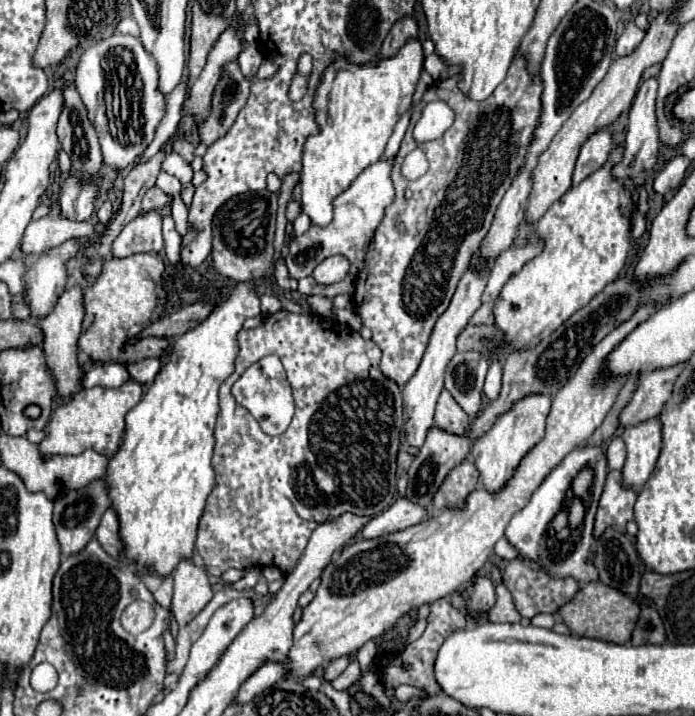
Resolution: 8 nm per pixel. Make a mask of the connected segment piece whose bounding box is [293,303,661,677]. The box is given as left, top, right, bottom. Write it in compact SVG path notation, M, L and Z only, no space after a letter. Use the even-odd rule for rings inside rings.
M641 303L627 321L615 327L593 347L593 351L579 365L577 373L553 397L545 437L521 459L513 477L503 485L503 489L489 493L485 487L477 487L467 495L463 507L445 507L433 519L407 527L405 531L389 533L377 539L359 539L351 543L335 563L325 567L315 599L303 609L303 619L295 625L295 675L307 677L329 659L357 651L367 641L389 631L389 627L393 627L393 619L397 619L401 611L409 611L409 607L419 609L423 603L433 603L451 595L485 565L495 543L503 537L507 523L519 509L525 507L531 493L541 485L545 475L549 475L549 471L553 471L553 467L557 467L557 463L561 463L561 459L573 451L573 447L585 445L593 431L601 425L627 381L627 377L605 377L603 361L639 323L649 319L659 307L659 303ZM317 639L325 643L325 651L317 651L317 647L313 647Z

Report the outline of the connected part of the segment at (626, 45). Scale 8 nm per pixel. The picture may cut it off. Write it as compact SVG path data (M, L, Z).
M633 21L625 23L625 29L623 29L621 37L617 39L617 47L615 47L617 57L631 55L635 51L635 47L643 41L643 37L645 37L645 31L641 31Z

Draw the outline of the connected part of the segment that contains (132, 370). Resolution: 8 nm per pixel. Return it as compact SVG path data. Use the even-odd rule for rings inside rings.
M153 357L125 365L129 377L141 385L147 385L153 381L153 375L157 375L157 367L161 367L161 361L153 359Z

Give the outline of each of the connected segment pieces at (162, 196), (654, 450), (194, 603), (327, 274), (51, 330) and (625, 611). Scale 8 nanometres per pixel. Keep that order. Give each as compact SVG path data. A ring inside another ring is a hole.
M151 187L145 197L143 197L143 211L153 211L153 209L161 209L165 205L171 203L171 197L167 193L163 193L157 187Z
M655 417L639 425L629 425L623 429L621 437L627 445L627 461L623 465L625 483L639 493L661 453L661 421Z
M181 559L173 571L175 593L173 593L173 613L177 623L187 625L213 597L207 567L197 565L193 559Z
M333 255L315 267L313 279L319 285L333 285L343 281L347 271L349 271L349 261L343 255Z
M75 285L69 291L65 291L65 295L61 295L61 299L57 301L57 307L53 309L53 315L49 315L49 319L41 319L39 323L41 329L45 331L43 351L47 357L47 367L53 369L57 391L61 397L81 391L81 387L77 387L77 379L81 379L83 375L77 361L77 335L81 335L83 315L85 311L81 311L81 285Z
M593 581L593 583L587 583L585 587L581 587L577 597L573 601L569 601L565 607L561 607L559 613L563 617L563 623L573 633L623 645L623 643L631 641L631 633L633 633L635 623L641 613L641 601L645 601L645 599L641 597L639 601L635 601L631 595L625 595L609 585L603 585L601 581Z

